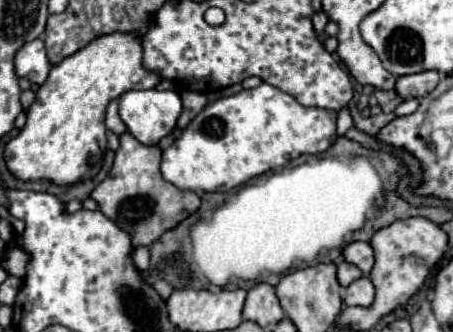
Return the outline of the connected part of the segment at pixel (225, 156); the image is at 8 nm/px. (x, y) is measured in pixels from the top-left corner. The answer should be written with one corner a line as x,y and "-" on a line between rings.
271,84
207,104
165,152
161,174
167,182
193,192
229,192
251,178
285,166
301,154
321,154
337,138
337,112
301,106

